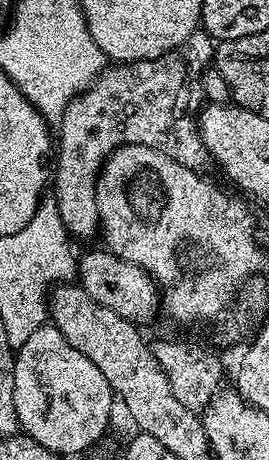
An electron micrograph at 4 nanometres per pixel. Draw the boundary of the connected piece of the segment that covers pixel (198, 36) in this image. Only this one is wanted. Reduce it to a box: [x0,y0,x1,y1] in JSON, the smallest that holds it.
[53,30,216,241]

